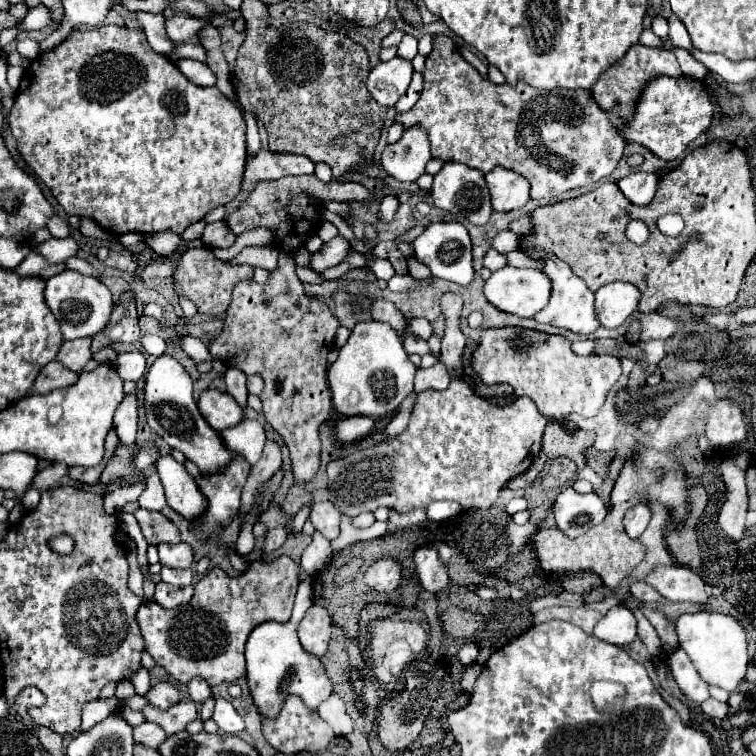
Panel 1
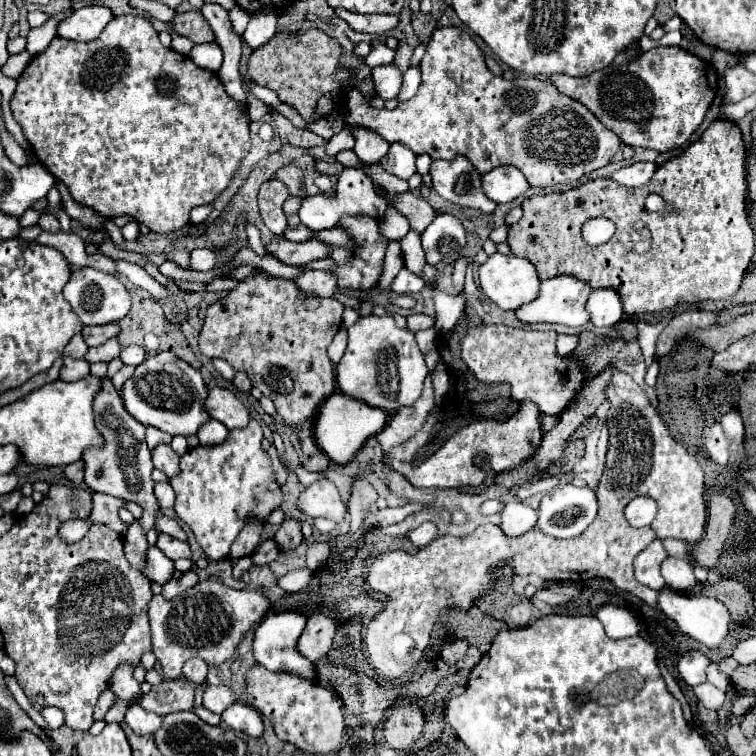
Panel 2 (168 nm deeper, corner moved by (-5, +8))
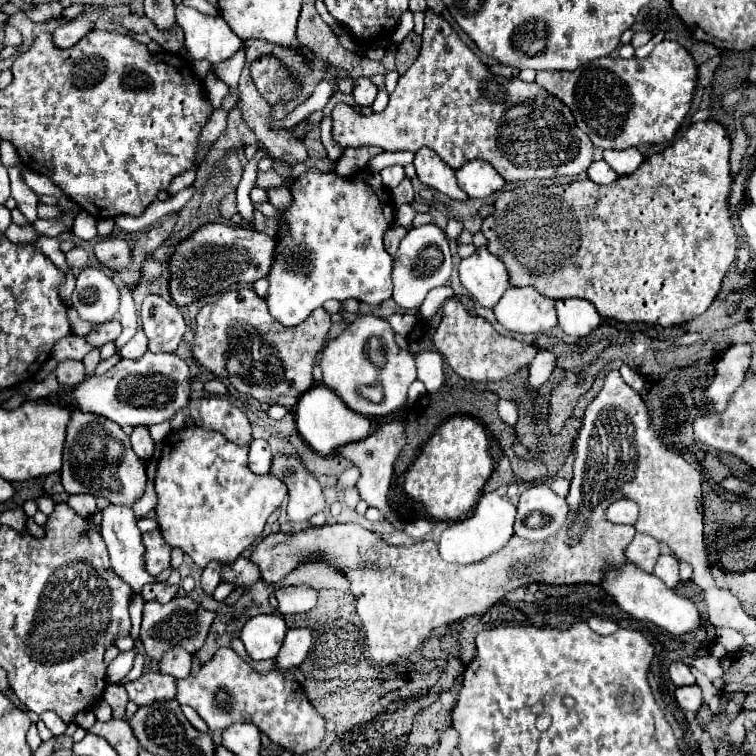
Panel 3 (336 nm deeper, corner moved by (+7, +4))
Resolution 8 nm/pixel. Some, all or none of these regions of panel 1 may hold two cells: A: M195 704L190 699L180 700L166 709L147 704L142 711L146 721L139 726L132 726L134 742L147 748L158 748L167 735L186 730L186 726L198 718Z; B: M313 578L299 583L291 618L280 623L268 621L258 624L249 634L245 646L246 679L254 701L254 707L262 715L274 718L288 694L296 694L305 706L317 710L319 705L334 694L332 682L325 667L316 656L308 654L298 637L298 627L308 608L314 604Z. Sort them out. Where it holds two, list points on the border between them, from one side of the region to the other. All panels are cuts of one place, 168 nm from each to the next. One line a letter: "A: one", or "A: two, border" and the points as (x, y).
A: two, border (146, 721), (156, 723), (167, 734)
B: one

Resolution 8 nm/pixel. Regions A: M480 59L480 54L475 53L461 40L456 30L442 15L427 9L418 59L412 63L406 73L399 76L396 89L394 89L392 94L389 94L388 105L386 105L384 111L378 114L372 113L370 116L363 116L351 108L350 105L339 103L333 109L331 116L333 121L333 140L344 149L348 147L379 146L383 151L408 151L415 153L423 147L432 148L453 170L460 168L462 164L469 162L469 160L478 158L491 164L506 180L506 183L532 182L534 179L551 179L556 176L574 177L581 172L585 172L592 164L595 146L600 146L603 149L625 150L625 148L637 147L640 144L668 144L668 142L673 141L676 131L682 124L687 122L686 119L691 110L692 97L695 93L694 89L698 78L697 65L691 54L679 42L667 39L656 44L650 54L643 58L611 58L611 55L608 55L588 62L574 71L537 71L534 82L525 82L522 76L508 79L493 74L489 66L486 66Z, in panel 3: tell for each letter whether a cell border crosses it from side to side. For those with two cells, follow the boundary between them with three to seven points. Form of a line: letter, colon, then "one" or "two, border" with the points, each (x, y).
A: two, border (534, 81), (555, 95), (571, 111), (575, 123), (587, 135), (594, 146)

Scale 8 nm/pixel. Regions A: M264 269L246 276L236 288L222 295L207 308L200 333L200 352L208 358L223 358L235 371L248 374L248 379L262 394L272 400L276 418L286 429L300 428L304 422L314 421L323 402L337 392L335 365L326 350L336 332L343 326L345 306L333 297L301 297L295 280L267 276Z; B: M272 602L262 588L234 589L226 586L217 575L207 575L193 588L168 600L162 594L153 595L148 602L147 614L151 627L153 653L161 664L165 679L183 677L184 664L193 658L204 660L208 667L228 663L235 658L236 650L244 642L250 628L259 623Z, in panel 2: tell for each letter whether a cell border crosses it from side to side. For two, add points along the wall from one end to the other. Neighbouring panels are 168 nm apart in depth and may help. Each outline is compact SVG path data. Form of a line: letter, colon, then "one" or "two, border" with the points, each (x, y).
A: one
B: one

